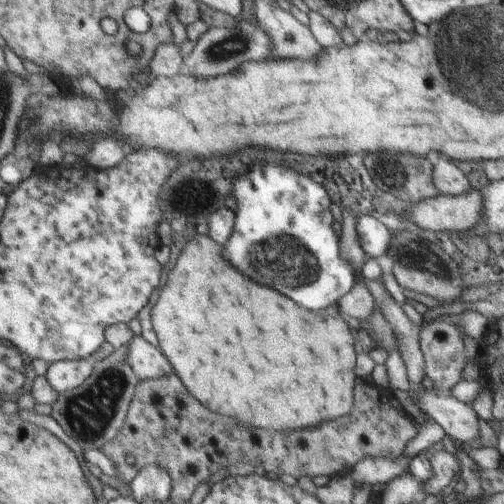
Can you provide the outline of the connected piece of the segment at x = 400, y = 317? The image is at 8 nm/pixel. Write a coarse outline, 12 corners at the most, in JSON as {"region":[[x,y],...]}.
{"region":[[365,280],[397,335],[412,389],[422,385],[422,325],[408,319],[401,300],[382,283]]}

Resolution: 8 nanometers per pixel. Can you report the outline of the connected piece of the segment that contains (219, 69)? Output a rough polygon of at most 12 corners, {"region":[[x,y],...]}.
{"region":[[240,18],[208,27],[184,56],[194,76],[228,74],[270,58],[272,37]]}

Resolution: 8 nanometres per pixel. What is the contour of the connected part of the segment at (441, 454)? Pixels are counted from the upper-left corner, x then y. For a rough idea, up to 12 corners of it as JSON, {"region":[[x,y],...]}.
{"region":[[441,446],[421,454],[433,466],[427,494],[440,492],[460,473],[453,450]]}

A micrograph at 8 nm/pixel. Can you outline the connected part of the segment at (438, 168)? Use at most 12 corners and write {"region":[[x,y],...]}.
{"region":[[444,156],[433,166],[440,195],[473,188],[464,172]]}

